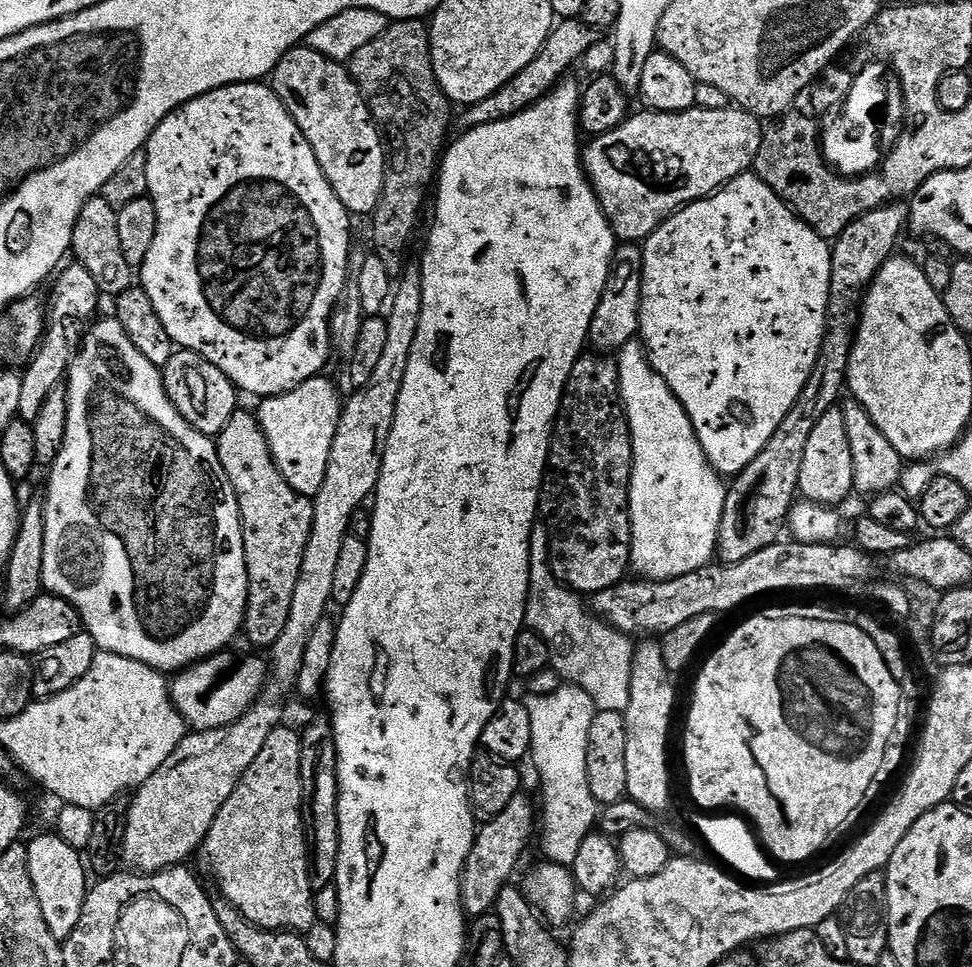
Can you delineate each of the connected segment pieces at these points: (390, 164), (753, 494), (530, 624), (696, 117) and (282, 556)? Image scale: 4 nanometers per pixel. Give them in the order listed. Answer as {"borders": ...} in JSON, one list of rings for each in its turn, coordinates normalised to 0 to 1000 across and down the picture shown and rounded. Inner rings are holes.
{"borders":[[[[409,21],[400,24],[399,30],[381,48],[372,48],[368,56],[357,63],[356,69],[362,77],[362,83],[370,90],[371,97],[379,108],[379,115],[387,125],[387,131],[395,147],[397,164],[395,168],[395,191],[393,205],[387,218],[381,224],[383,231],[382,260],[393,267],[397,279],[404,287],[410,286],[418,276],[416,264],[420,261],[420,251],[424,248],[424,239],[432,228],[432,218],[436,215],[436,206],[441,206],[442,195],[451,182],[451,166],[459,152],[461,127],[466,127],[467,115],[460,97],[453,91],[451,81],[444,71],[444,51],[442,49],[442,29],[436,21]]],[[[930,209],[908,211],[903,217],[895,217],[883,225],[879,225],[879,230],[874,230],[874,234],[870,234],[870,238],[866,238],[866,242],[861,244],[855,253],[856,278],[854,279],[852,338],[848,341],[848,353],[844,359],[844,365],[837,374],[837,383],[833,383],[833,391],[829,391],[829,399],[825,399],[825,407],[821,412],[821,416],[813,424],[813,428],[809,428],[809,432],[805,432],[805,441],[800,441],[800,445],[796,445],[796,453],[792,453],[792,457],[788,457],[788,465],[784,465],[784,469],[780,469],[780,474],[776,474],[776,478],[772,478],[772,482],[767,482],[767,486],[763,486],[761,491],[752,497],[747,511],[747,523],[743,527],[743,540],[737,562],[737,574],[740,582],[767,581],[767,577],[780,573],[780,569],[788,569],[788,565],[799,562],[806,555],[802,554],[806,550],[808,553],[811,533],[815,529],[815,522],[821,516],[825,474],[828,472],[829,461],[833,457],[833,448],[837,446],[837,441],[842,441],[846,428],[861,421],[869,408],[874,366],[881,353],[881,341],[885,338],[885,321],[889,317],[889,304],[897,295],[897,291],[901,289],[901,284],[907,279],[909,272],[917,269],[923,260],[922,251],[925,250],[930,236],[932,240],[934,217],[935,212]]],[[[548,545],[545,560],[545,606],[539,639],[542,648],[552,654],[566,668],[567,691],[577,704],[603,714],[619,736],[643,736],[648,726],[648,707],[654,666],[651,659],[622,645],[607,632],[596,615],[581,608],[568,593],[564,580],[564,547]]],[[[750,110],[743,114],[726,114],[725,112],[708,112],[705,116],[669,116],[666,114],[658,114],[658,117],[647,119],[646,123],[641,124],[640,127],[632,134],[628,134],[623,139],[618,141],[608,142],[604,146],[603,152],[599,157],[599,169],[601,172],[601,178],[605,182],[605,187],[609,189],[609,195],[613,198],[613,204],[615,209],[619,213],[622,225],[628,230],[630,235],[630,241],[638,250],[662,250],[666,248],[667,243],[678,236],[684,228],[688,228],[691,224],[692,219],[699,219],[705,211],[713,211],[715,207],[722,207],[726,203],[731,203],[733,200],[738,199],[739,195],[745,193],[755,184],[759,184],[765,178],[771,177],[778,169],[778,160],[780,159],[780,151],[784,151],[784,143],[787,139],[787,133],[782,132],[784,128],[783,121],[778,120],[774,116],[767,116],[760,110]],[[658,157],[663,161],[668,161],[673,169],[679,173],[679,178],[683,182],[688,182],[687,191],[684,194],[670,194],[663,186],[657,186],[654,183],[654,169],[658,165]]],[[[244,424],[233,436],[222,455],[224,474],[228,478],[228,486],[233,486],[233,494],[237,494],[237,503],[241,503],[241,511],[247,524],[247,543],[251,549],[251,584],[255,595],[255,622],[251,632],[251,648],[249,654],[256,658],[263,672],[276,672],[286,659],[294,643],[298,640],[298,627],[302,619],[302,606],[307,606],[307,589],[311,589],[311,577],[315,573],[315,560],[319,556],[319,548],[323,540],[322,518],[316,513],[307,511],[290,494],[282,474],[278,469],[278,461],[274,457],[274,449],[270,445],[266,433],[251,424]]]]}

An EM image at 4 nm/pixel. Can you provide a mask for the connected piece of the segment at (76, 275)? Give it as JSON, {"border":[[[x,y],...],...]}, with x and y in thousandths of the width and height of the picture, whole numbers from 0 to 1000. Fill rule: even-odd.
{"border":[[[77,271],[67,272],[61,278],[57,290],[58,295],[53,298],[53,315],[50,313],[47,319],[45,351],[42,352],[37,367],[29,373],[23,385],[19,431],[30,436],[39,432],[43,420],[47,417],[47,411],[53,406],[56,399],[67,396],[70,381],[74,376],[74,369],[78,367],[80,357],[83,355],[93,332],[100,326],[100,324],[98,325],[99,317],[105,313],[101,292],[97,292],[97,287],[93,284],[93,279],[88,279],[88,275]]]}

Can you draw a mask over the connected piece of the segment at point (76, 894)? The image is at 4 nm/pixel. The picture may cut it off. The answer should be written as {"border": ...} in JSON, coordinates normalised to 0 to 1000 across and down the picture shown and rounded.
{"border":[[[57,862],[37,865],[30,868],[28,874],[31,912],[35,912],[35,925],[39,925],[43,949],[47,949],[47,959],[58,972],[68,973],[76,966],[76,958],[80,958],[80,949],[84,949],[84,937],[91,928],[93,909],[87,886],[78,881],[76,875],[68,875],[68,871]]]}

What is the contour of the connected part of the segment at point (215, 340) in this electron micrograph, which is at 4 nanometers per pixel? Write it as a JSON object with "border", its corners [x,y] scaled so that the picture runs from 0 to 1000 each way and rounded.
{"border":[[[275,86],[235,87],[178,114],[152,144],[150,156],[152,203],[163,217],[163,242],[154,253],[154,263],[150,263],[150,271],[142,278],[142,290],[148,302],[154,304],[154,312],[158,312],[158,321],[163,321],[163,329],[167,329],[167,337],[171,337],[178,357],[190,364],[203,364],[212,374],[220,374],[248,406],[256,405],[262,412],[288,410],[330,388],[340,365],[340,332],[355,305],[354,293],[360,290],[358,260],[362,256],[364,228],[356,213],[348,209],[340,188],[335,188],[319,147],[315,147],[294,110]]]}

